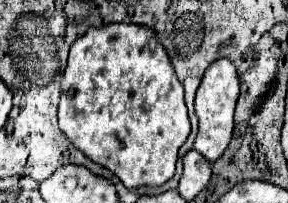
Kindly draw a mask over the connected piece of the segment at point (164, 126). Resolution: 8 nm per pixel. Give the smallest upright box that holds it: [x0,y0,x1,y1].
[58,23,190,187]

